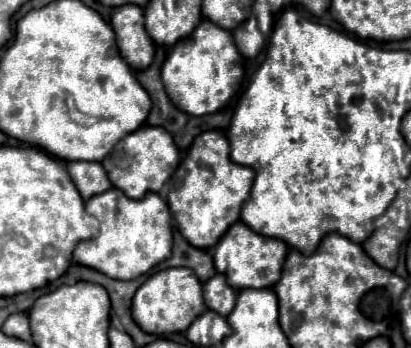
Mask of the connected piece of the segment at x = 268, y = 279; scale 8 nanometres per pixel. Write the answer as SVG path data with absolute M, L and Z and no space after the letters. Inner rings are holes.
M237 221L235 225L229 227L229 231L213 247L211 253L213 253L213 263L215 263L217 273L225 275L227 283L231 283L231 287L235 287L235 289L247 289L247 287L271 289L279 281L287 249L289 247L283 241L259 235L259 233L251 231L245 223Z

